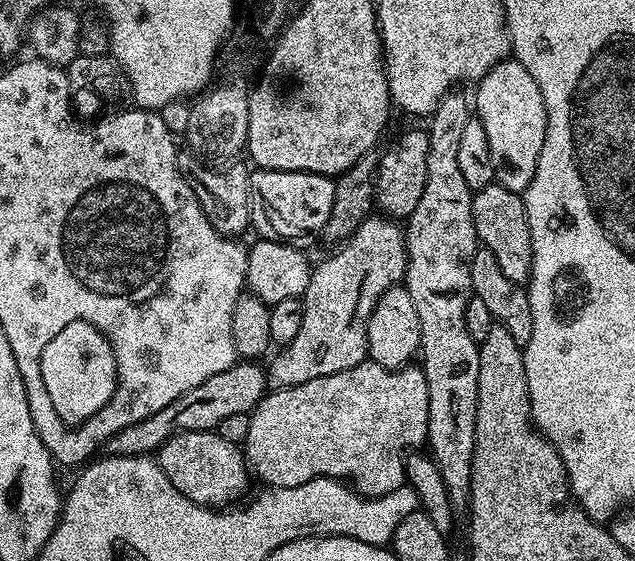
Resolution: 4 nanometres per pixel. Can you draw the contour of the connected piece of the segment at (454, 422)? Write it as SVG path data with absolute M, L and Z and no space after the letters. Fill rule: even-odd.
M454 90L445 95L427 120L427 186L423 186L423 198L403 228L407 254L403 286L415 302L415 314L419 314L419 367L425 371L429 399L427 448L443 474L443 486L447 486L454 509L465 510L469 506L479 398L479 342L467 334L465 315L467 302L474 295L471 258L479 241L473 221L473 192L459 170L459 142L471 118L471 104L459 93Z

